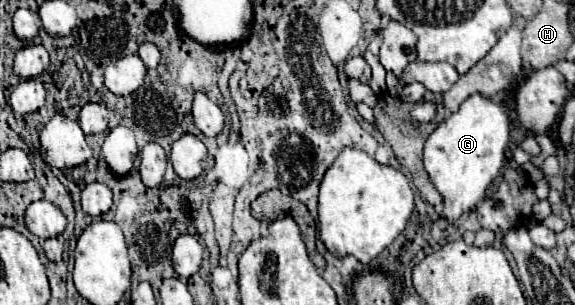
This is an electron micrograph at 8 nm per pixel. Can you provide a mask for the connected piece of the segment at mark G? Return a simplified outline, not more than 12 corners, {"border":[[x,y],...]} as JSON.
{"border":[[468,96],[428,136],[424,166],[458,220],[504,166],[504,104]]}

